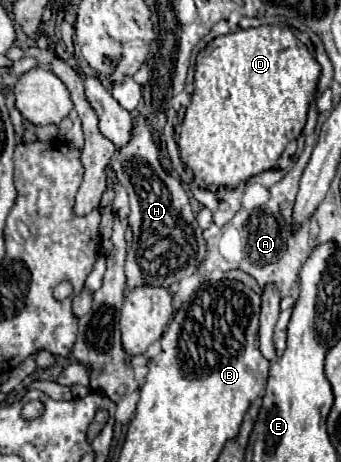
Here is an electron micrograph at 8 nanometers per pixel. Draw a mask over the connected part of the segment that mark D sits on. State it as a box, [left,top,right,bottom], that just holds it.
[178,24,322,190]

